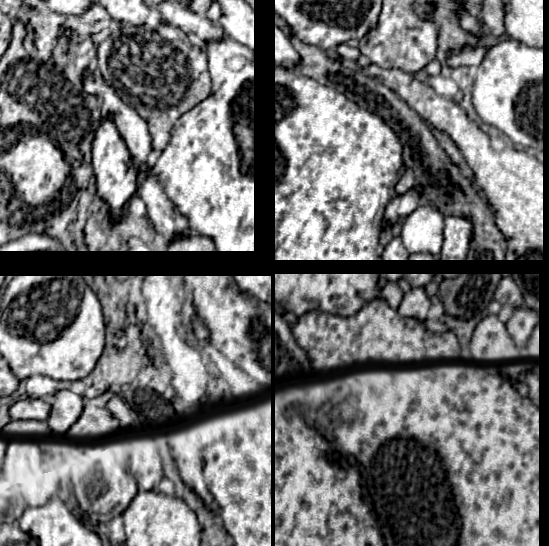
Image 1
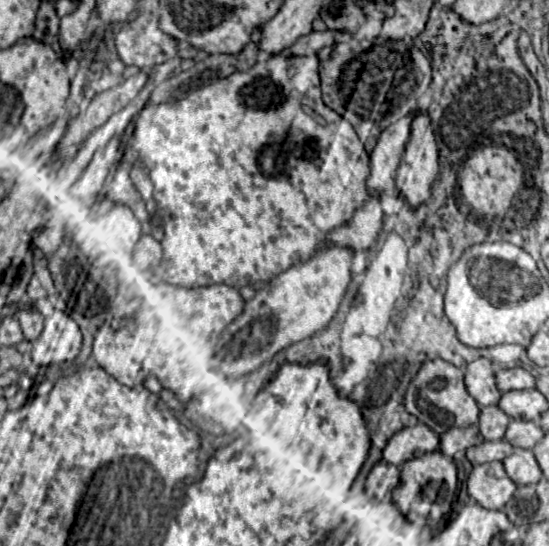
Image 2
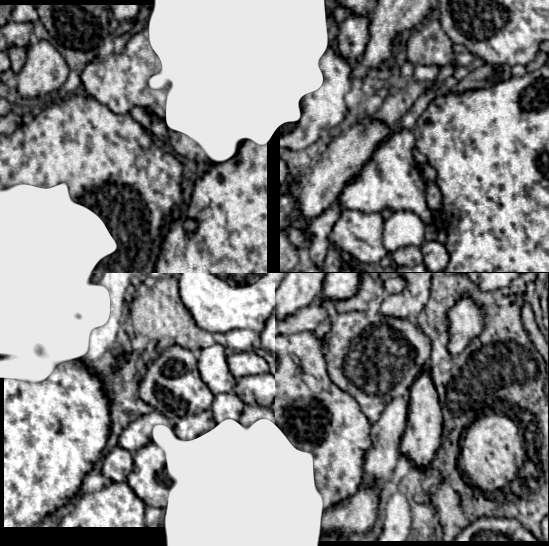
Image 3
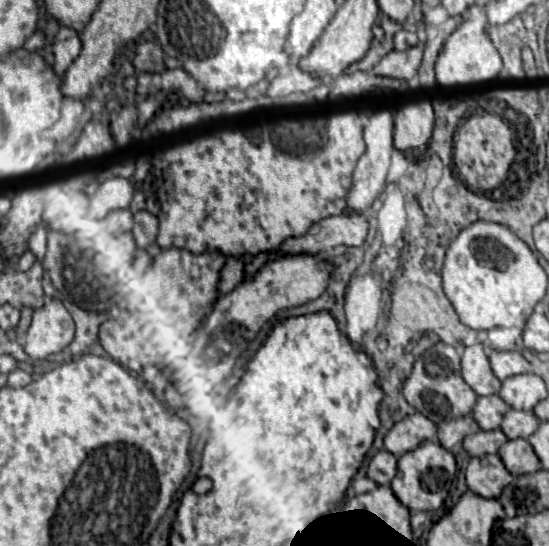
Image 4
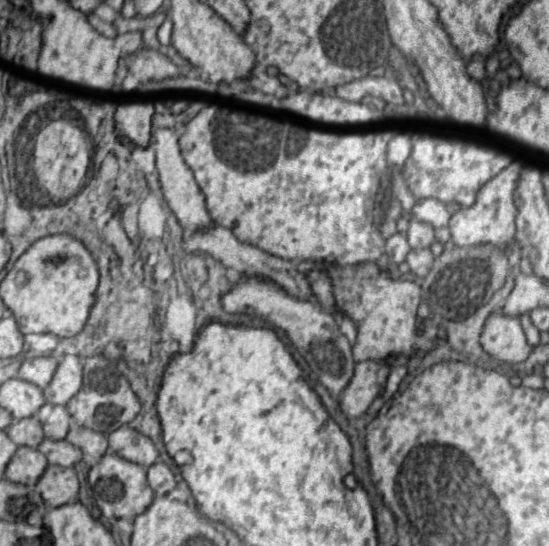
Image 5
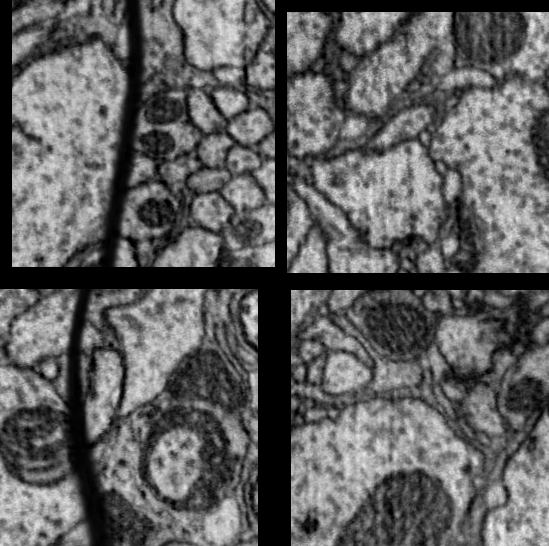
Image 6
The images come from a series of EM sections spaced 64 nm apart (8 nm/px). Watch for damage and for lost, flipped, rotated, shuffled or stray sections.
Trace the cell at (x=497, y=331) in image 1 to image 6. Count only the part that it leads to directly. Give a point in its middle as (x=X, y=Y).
(x=345, y=374)

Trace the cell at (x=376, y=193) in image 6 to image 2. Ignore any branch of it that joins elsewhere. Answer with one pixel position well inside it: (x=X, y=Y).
(x=104, y=177)

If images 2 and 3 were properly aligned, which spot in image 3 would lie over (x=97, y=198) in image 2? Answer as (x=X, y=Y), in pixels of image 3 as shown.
(x=383, y=199)

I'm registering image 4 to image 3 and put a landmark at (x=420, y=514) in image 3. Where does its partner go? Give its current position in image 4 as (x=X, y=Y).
(x=414, y=221)

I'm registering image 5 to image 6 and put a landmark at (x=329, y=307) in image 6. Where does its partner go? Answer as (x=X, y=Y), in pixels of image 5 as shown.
(x=523, y=270)

